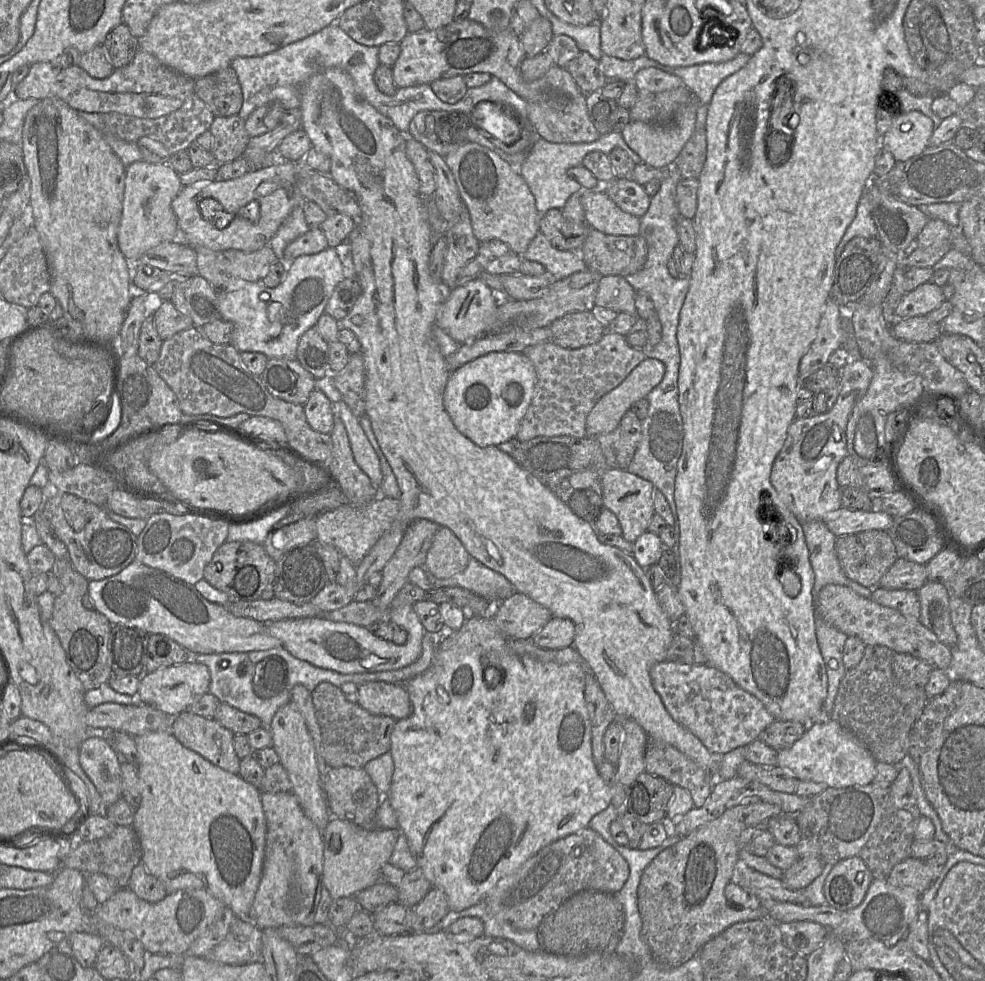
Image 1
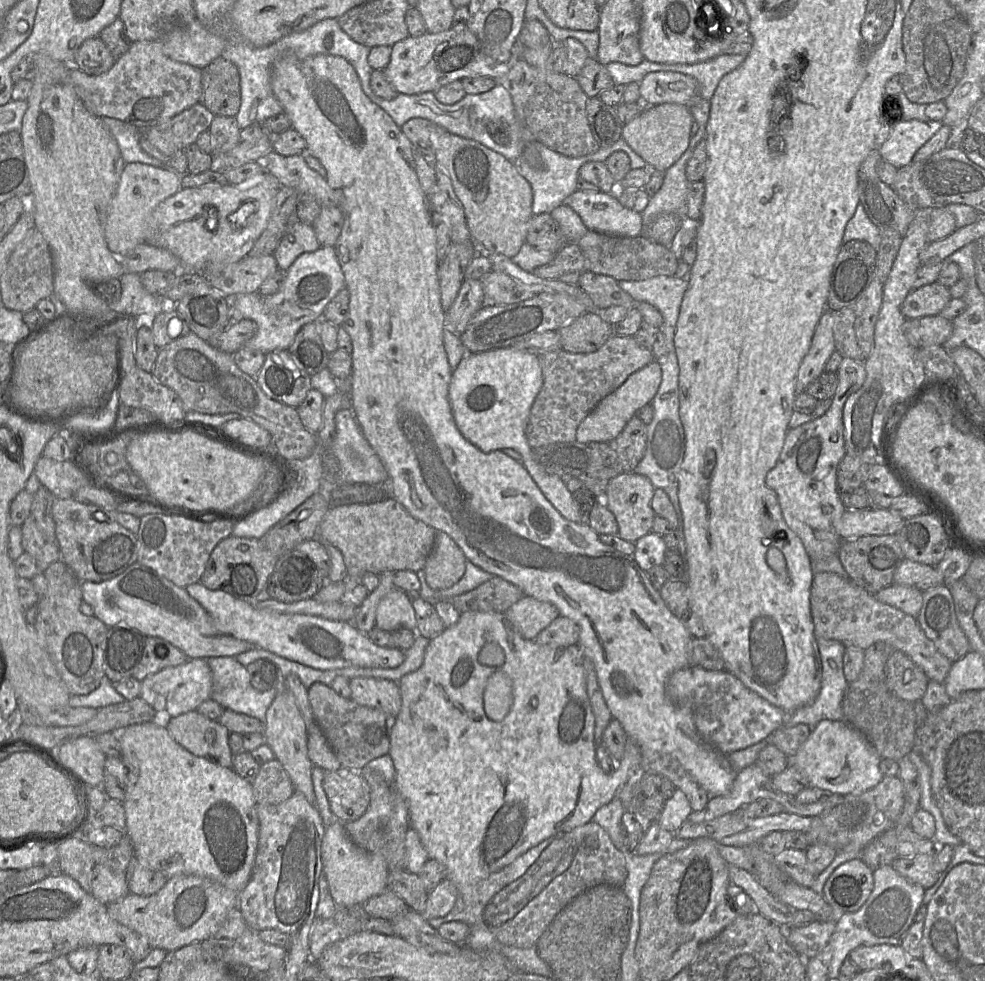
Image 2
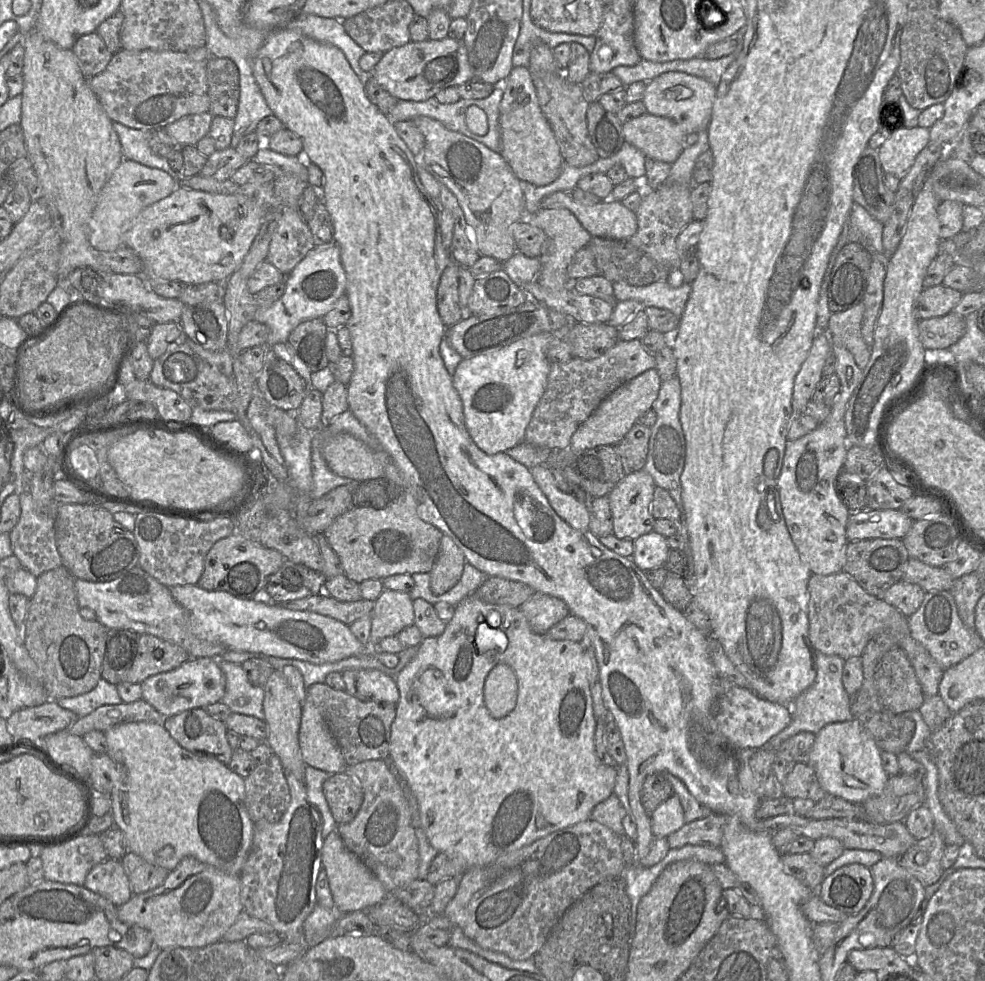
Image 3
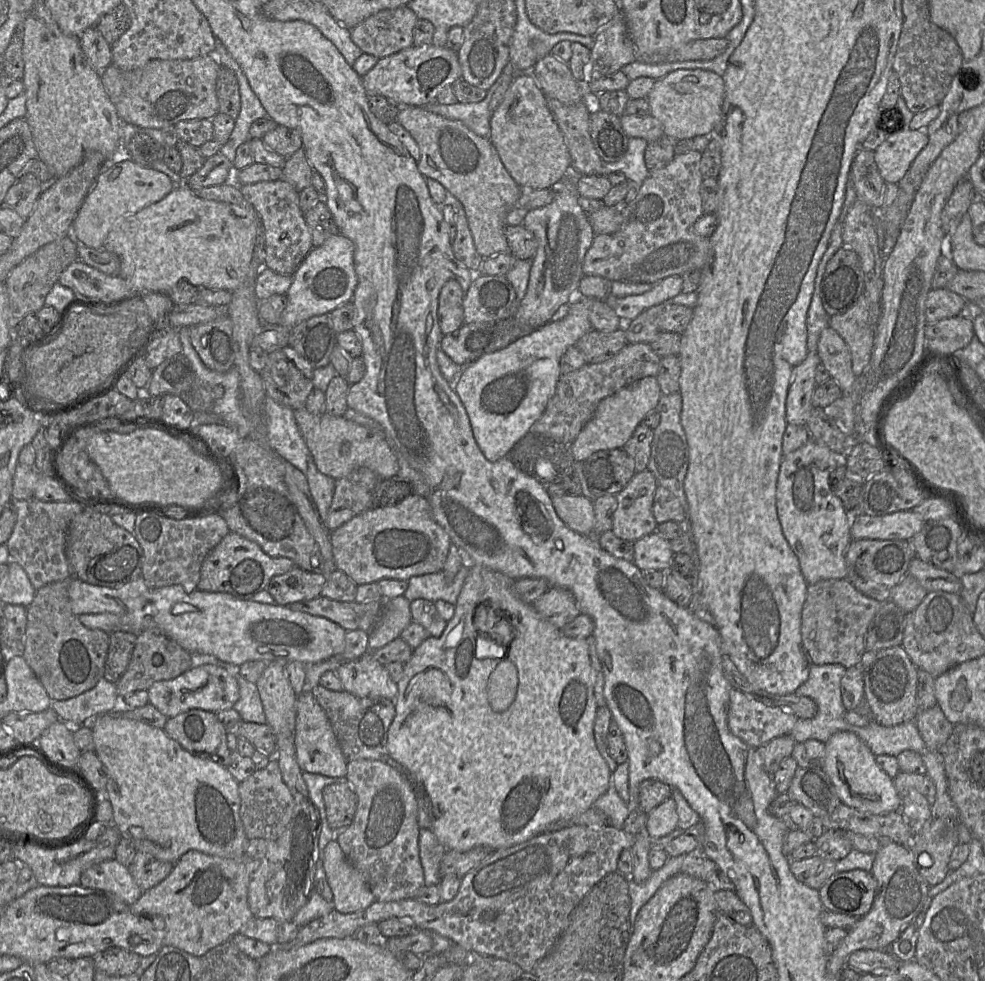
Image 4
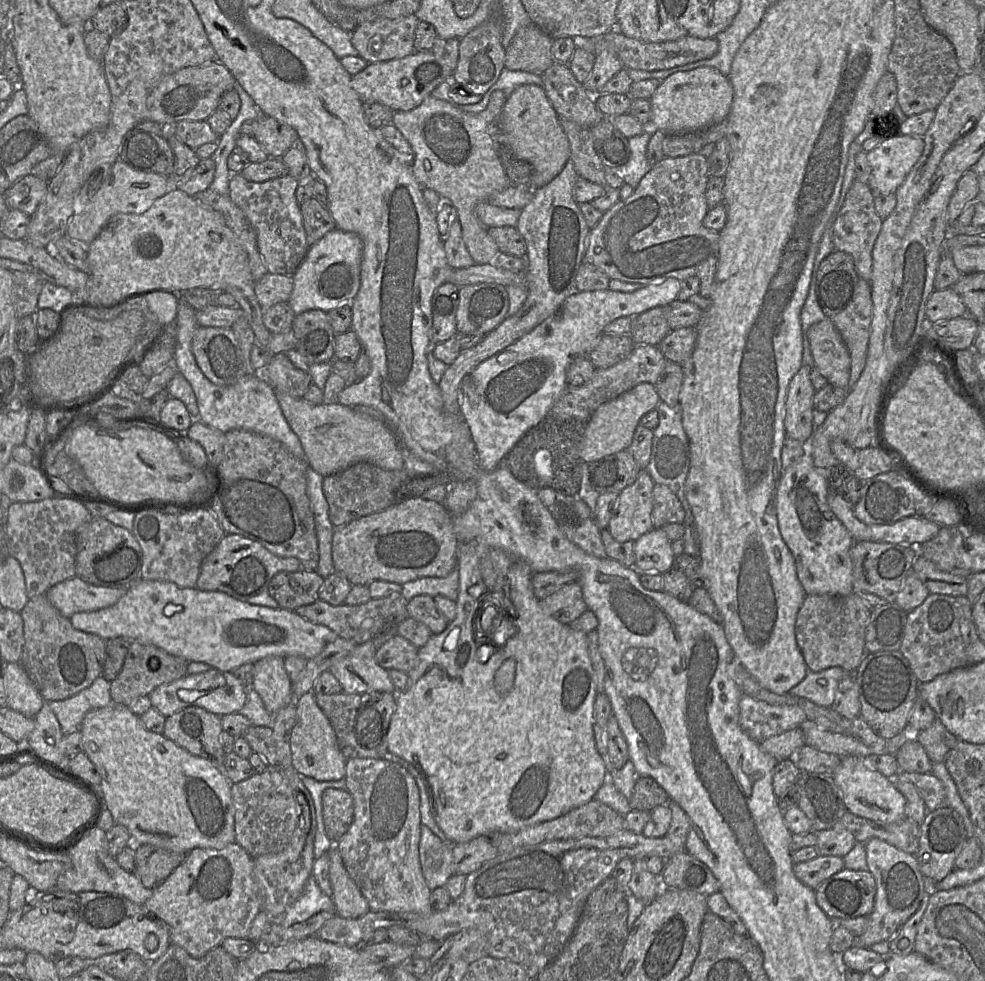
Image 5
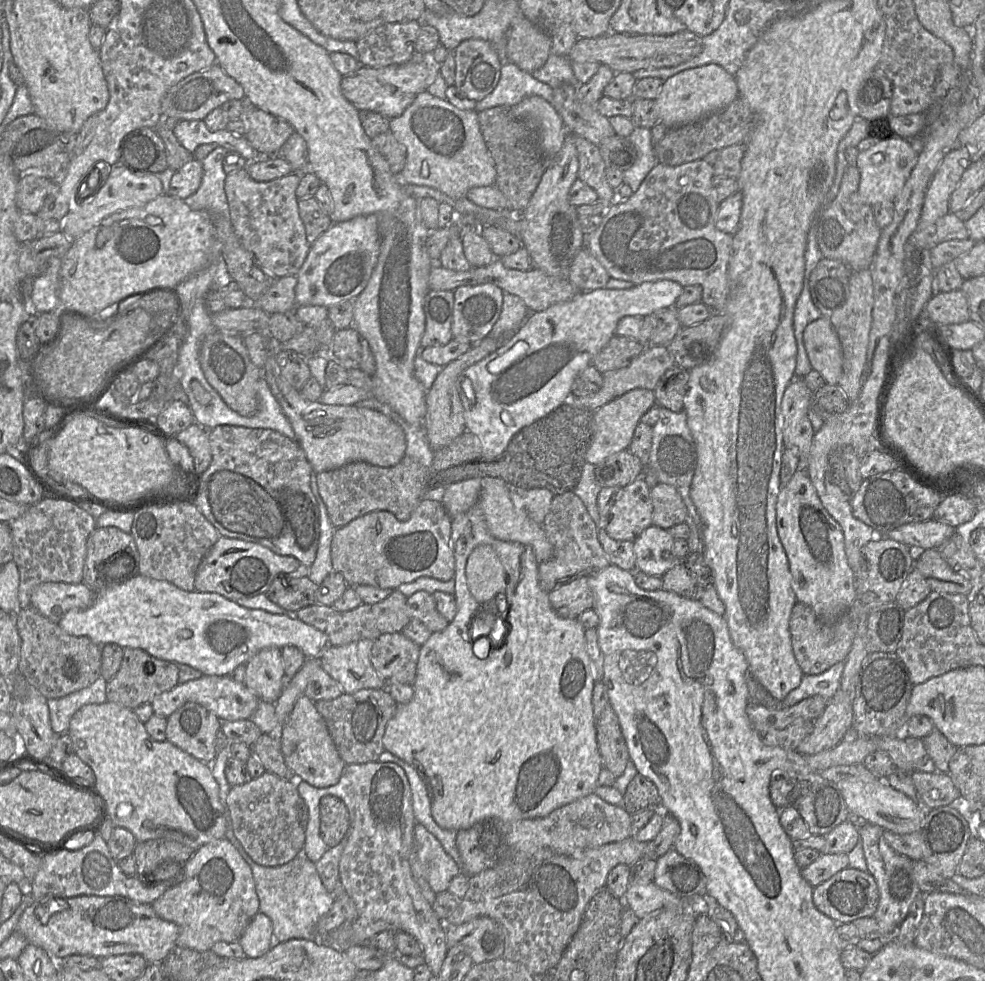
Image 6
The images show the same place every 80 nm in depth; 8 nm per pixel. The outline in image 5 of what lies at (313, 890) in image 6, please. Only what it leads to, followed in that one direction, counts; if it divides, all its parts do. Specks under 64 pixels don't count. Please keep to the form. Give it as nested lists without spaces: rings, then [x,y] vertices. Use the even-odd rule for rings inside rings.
[[[311,875],[301,895],[280,916],[272,917],[271,922],[288,927],[306,921],[319,912],[331,910],[334,910],[332,897],[322,892],[315,878]]]

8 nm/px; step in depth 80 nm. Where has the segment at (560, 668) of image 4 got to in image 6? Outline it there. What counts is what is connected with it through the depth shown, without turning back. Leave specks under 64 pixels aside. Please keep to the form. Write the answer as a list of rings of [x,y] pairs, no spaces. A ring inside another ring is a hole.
[[[478,505],[472,506],[467,512],[458,514],[454,517],[451,517],[451,547],[454,553],[454,563],[455,563],[455,569],[454,569],[454,578],[455,578],[455,592],[454,592],[454,597],[455,597],[455,602],[456,602],[456,615],[454,616],[453,620],[449,622],[448,626],[438,632],[433,632],[431,636],[428,638],[428,640],[420,646],[420,654],[418,658],[418,663],[417,663],[417,668],[416,668],[416,677],[415,680],[412,684],[413,686],[413,697],[412,699],[405,703],[405,704],[398,704],[397,709],[393,715],[393,717],[389,720],[387,723],[385,733],[383,736],[383,746],[386,751],[389,751],[393,755],[397,756],[398,758],[404,760],[405,762],[409,763],[413,767],[415,767],[419,773],[423,776],[427,790],[429,792],[429,796],[431,798],[432,806],[431,806],[431,812],[434,820],[436,823],[443,829],[447,830],[453,830],[453,831],[459,831],[463,829],[468,829],[472,827],[474,824],[477,822],[485,819],[485,818],[499,818],[504,821],[517,821],[517,820],[523,820],[523,819],[533,819],[533,818],[539,818],[539,817],[544,817],[550,814],[552,811],[555,809],[564,806],[568,803],[571,803],[577,799],[580,799],[582,797],[585,797],[591,793],[594,792],[596,787],[598,786],[598,777],[600,774],[601,769],[603,768],[603,763],[601,756],[598,751],[598,745],[597,745],[597,739],[596,739],[596,727],[595,727],[595,717],[593,714],[593,705],[592,705],[592,692],[593,692],[593,687],[594,687],[594,671],[591,666],[591,660],[587,654],[586,651],[586,639],[585,639],[585,629],[583,626],[579,623],[579,621],[575,619],[567,619],[567,618],[562,618],[557,615],[557,613],[554,611],[552,606],[550,605],[549,599],[548,599],[548,592],[544,591],[540,585],[539,585],[539,579],[538,579],[538,562],[534,556],[533,550],[530,546],[524,545],[518,542],[512,542],[512,541],[504,541],[497,539],[493,537],[490,532],[488,531],[488,528],[486,526],[486,522],[483,516],[483,513],[481,509],[479,508]],[[481,544],[489,544],[491,545],[494,550],[496,551],[498,558],[501,562],[502,567],[504,568],[506,574],[507,574],[507,583],[506,583],[506,589],[504,593],[499,593],[496,595],[495,598],[493,598],[490,602],[487,604],[479,604],[475,598],[471,595],[469,588],[467,586],[467,581],[466,581],[466,575],[465,575],[465,567],[467,563],[467,558],[469,554],[472,552],[472,550],[481,545]],[[483,611],[485,612],[490,612],[492,620],[497,623],[497,618],[502,618],[505,619],[507,625],[508,625],[508,630],[507,634],[505,636],[504,642],[496,646],[495,644],[492,645],[492,640],[491,642],[488,642],[487,644],[487,655],[483,658],[480,658],[475,655],[474,650],[473,650],[473,640],[470,637],[470,627],[472,620],[475,615],[478,615],[478,613],[482,613]]]

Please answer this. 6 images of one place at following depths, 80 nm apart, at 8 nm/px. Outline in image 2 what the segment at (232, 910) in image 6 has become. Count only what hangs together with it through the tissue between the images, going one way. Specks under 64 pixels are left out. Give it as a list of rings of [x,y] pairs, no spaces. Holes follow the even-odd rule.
[[[178,875],[169,878],[164,887],[156,894],[144,897],[129,892],[121,900],[106,906],[108,914],[113,920],[143,936],[151,948],[171,952],[193,943],[208,940],[216,933],[228,913],[238,908],[238,893],[199,876]]]

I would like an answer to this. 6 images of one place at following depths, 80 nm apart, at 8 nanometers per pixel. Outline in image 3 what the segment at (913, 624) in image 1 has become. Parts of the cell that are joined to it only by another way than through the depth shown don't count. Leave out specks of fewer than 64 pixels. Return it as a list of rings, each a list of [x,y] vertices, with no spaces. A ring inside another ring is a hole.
[[[844,571],[830,575],[812,574],[808,582],[808,590],[810,594],[808,602],[809,640],[816,651],[826,655],[837,655],[846,660],[851,657],[861,656],[868,641],[875,635],[890,633],[896,639],[897,646],[906,653],[925,697],[938,694],[944,670],[931,657],[928,651],[911,636],[908,617],[901,611],[881,598],[867,593]]]

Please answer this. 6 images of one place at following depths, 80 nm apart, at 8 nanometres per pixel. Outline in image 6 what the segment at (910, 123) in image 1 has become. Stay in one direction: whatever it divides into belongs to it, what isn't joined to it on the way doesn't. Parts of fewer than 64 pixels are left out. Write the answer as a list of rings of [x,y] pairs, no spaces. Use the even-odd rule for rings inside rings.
[[[899,135],[879,141],[868,150],[859,153],[856,167],[860,173],[858,194],[863,202],[873,206],[883,201],[894,201],[904,187],[918,161],[923,137],[906,139]]]

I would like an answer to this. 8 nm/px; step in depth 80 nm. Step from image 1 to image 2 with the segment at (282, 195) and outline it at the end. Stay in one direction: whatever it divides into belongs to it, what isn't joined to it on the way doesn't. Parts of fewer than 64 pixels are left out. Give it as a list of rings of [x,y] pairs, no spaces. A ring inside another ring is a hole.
[[[264,171],[240,184],[209,183],[199,187],[181,187],[163,200],[152,213],[152,228],[148,227],[145,243],[169,250],[180,260],[180,271],[203,273],[211,264],[231,264],[245,257],[268,225],[273,200],[282,187],[279,180]],[[246,202],[254,202],[256,211],[245,225],[237,227],[229,216]],[[209,209],[217,211],[215,230],[207,228]]]

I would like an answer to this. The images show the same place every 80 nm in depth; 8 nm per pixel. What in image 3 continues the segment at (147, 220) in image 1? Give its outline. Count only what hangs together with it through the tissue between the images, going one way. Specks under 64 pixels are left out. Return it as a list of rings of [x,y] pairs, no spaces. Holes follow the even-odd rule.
[[[123,159],[102,188],[89,220],[88,239],[99,251],[114,251],[122,246],[122,233],[126,224],[150,205],[169,196],[180,187],[167,172],[145,166],[137,161]]]

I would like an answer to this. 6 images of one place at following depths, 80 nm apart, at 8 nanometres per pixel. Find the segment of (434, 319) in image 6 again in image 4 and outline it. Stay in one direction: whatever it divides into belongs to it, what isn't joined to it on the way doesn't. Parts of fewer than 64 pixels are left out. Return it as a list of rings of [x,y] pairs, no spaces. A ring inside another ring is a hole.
[[[451,279],[443,285],[439,293],[437,309],[443,336],[458,330],[464,323],[463,297],[463,290],[456,280]]]

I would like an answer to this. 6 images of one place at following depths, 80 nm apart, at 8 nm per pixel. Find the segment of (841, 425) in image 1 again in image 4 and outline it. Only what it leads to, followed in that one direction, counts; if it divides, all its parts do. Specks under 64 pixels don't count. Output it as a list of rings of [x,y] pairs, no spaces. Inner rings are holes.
[[[830,326],[820,334],[817,354],[820,363],[824,365],[843,393],[849,393],[856,379],[852,371],[851,353],[843,338]],[[810,439],[804,446],[799,449],[785,455],[781,462],[776,491],[776,507],[778,518],[782,527],[782,532],[790,547],[799,559],[801,572],[808,584],[814,584],[821,580],[828,579],[845,579],[847,578],[847,565],[845,560],[845,552],[853,540],[850,534],[851,528],[851,514],[844,508],[843,503],[839,497],[837,497],[831,490],[829,484],[830,474],[840,465],[845,465],[846,455],[838,454],[830,450],[827,446],[819,444],[813,439]]]

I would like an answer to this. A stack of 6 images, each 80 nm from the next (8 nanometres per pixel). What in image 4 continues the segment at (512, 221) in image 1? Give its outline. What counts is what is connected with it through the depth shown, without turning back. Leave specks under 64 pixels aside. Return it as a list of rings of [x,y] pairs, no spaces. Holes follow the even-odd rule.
[[[401,107],[396,120],[417,142],[420,159],[417,167],[425,178],[438,181],[449,194],[462,204],[476,251],[483,259],[500,253],[509,253],[509,246],[504,235],[507,213],[517,207],[521,190],[504,167],[499,154],[489,138],[481,137],[472,132],[461,121],[451,120],[430,112],[425,107]]]

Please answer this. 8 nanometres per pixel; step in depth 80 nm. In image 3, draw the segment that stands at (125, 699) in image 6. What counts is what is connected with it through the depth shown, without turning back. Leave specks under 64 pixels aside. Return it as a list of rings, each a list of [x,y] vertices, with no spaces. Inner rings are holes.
[[[149,634],[139,635],[136,657],[123,682],[141,684],[148,677],[171,671],[188,659],[187,652],[176,644]]]

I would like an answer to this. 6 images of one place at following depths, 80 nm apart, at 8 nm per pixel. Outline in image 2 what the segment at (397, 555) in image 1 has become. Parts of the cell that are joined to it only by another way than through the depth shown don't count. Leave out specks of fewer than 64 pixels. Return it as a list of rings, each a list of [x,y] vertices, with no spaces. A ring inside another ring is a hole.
[[[384,572],[380,577],[378,587],[364,599],[362,604],[356,609],[353,618],[353,625],[363,634],[375,627],[376,609],[381,599],[394,588],[393,576],[395,572]]]

